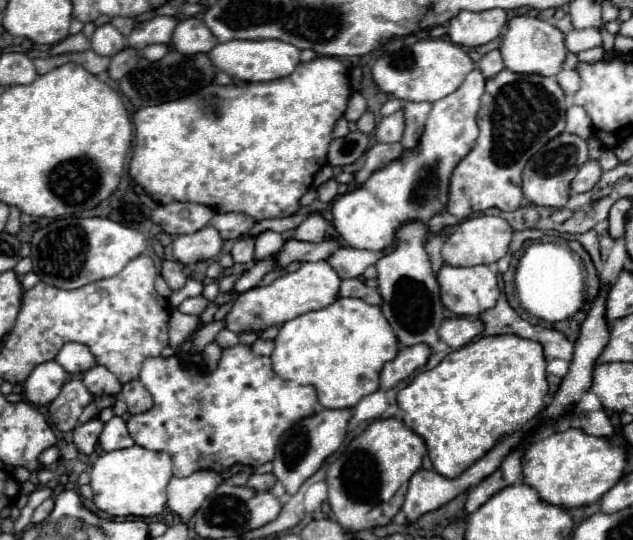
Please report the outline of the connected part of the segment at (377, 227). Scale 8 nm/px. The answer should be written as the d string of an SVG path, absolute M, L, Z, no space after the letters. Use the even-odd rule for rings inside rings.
M474 69L454 93L432 103L424 133L414 149L402 151L398 159L374 171L366 183L334 201L332 225L348 247L384 251L394 241L394 235L402 225L414 221L426 225L434 215L444 213L450 193L450 175L472 151L478 137L476 115L480 109L480 97L484 95L484 83L484 75ZM426 169L432 169L438 185L430 185L430 179L426 179Z

